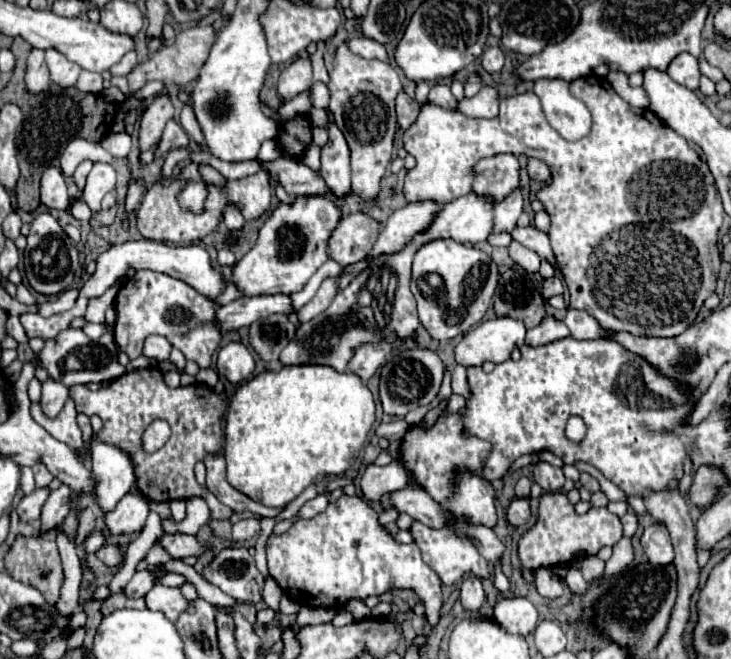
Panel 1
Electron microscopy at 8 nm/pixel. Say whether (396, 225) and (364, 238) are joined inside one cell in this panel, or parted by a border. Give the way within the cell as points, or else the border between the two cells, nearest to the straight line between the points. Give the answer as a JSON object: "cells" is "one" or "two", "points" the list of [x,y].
{"cells":"two","points":[[344,267],[354,265],[355,262],[359,262],[359,260],[363,260],[367,256],[373,249],[375,242],[379,239],[384,224]]}

